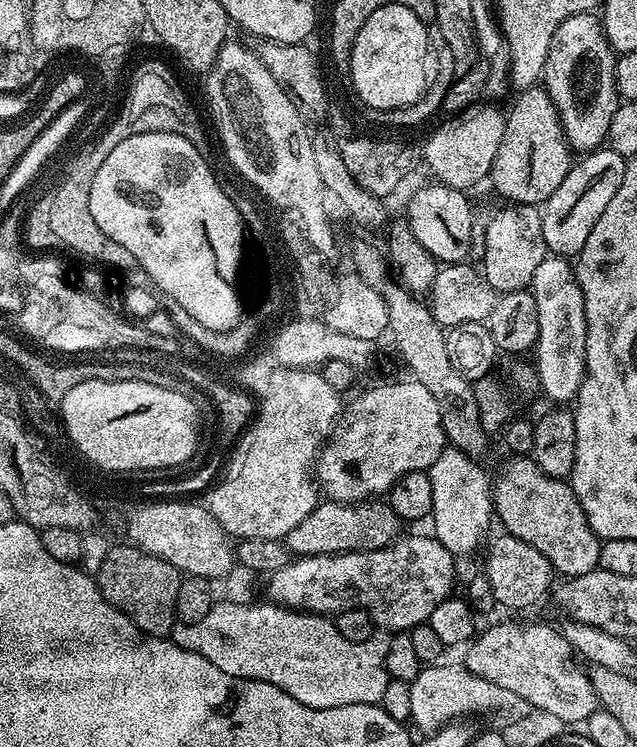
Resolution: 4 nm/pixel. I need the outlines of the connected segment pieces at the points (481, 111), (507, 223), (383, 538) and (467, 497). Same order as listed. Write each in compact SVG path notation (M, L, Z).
M475 104L465 112L449 115L432 132L428 141L423 141L422 164L433 172L435 179L451 188L469 190L479 180L489 179L498 146L502 146L502 134L506 134L507 115L499 112L496 104Z
M509 203L508 208L501 212L496 212L492 216L492 221L488 224L488 229L482 233L484 241L484 258L482 261L482 271L486 282L496 291L501 292L522 292L531 285L534 278L534 270L538 270L539 264L549 255L546 242L542 238L542 218L540 208L535 204L513 204Z
M373 498L358 504L339 504L336 500L328 500L317 503L315 510L306 514L306 518L302 518L302 522L298 522L298 526L294 526L294 530L290 530L290 534L286 537L286 543L289 553L296 558L301 556L337 556L343 552L369 552L385 548L386 545L397 539L402 532L400 527L402 527L400 517L394 514L394 510L383 499Z
M445 451L443 456L434 462L427 470L430 478L430 490L434 490L434 502L430 523L431 531L436 540L450 550L453 557L461 558L467 552L472 552L480 544L488 523L493 523L494 509L492 507L493 481L479 468L475 459L462 452Z

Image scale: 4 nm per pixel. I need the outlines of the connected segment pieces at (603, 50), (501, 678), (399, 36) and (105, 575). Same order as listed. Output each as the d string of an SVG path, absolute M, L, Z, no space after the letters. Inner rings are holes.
M579 12L563 20L558 30L554 30L546 66L542 70L542 87L560 111L560 129L573 153L595 152L607 141L610 118L614 118L618 107L617 59L599 15Z
M504 620L483 632L484 629L467 645L468 653L462 657L463 665L478 678L505 687L533 709L549 711L564 719L568 726L597 711L598 701L587 673L583 667L572 665L574 651L559 627L551 628L540 620L529 624L524 620Z
M389 2L366 18L362 30L358 30L358 38L354 38L350 77L356 91L352 92L361 105L364 103L368 110L388 111L418 102L430 81L429 73L424 73L424 63L430 60L427 27L414 10L398 2Z
M123 542L109 547L101 569L94 577L100 592L122 614L126 614L147 636L171 637L172 627L177 624L176 603L178 586L182 579L181 572L170 562L154 554L144 552L131 543Z

